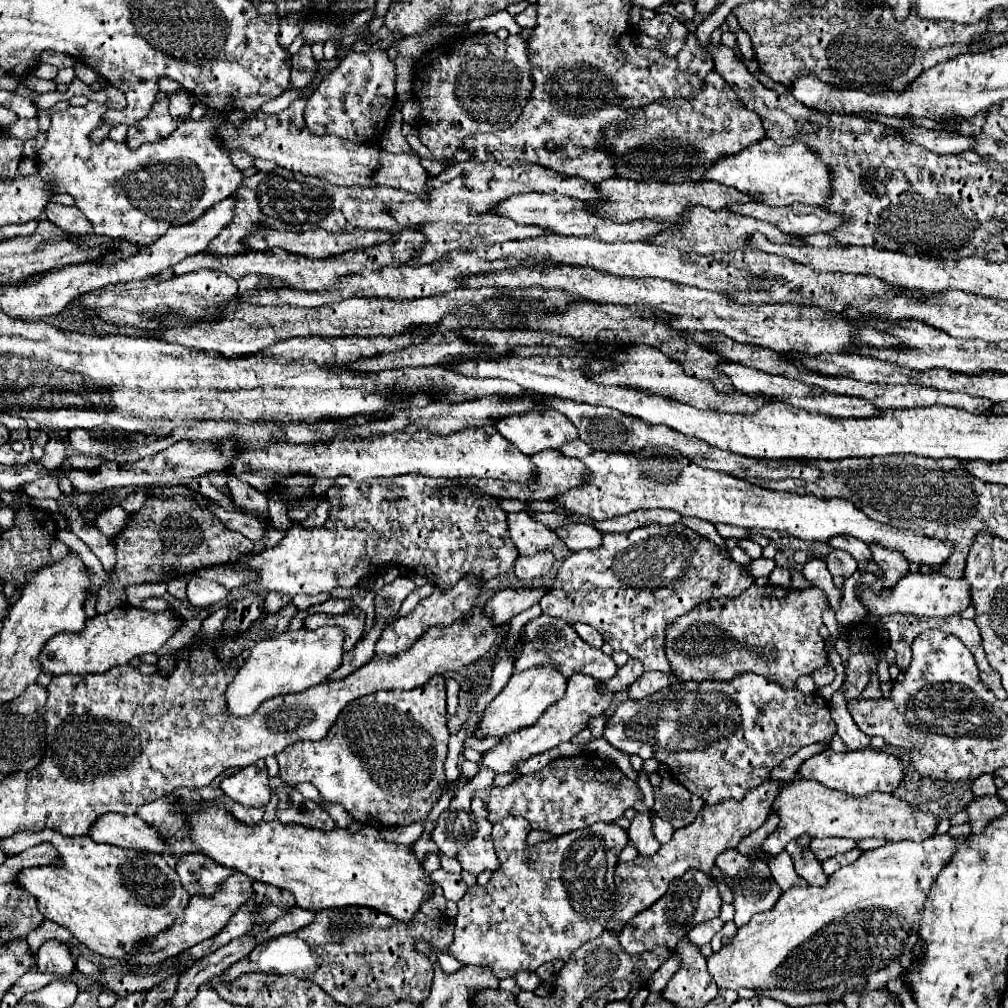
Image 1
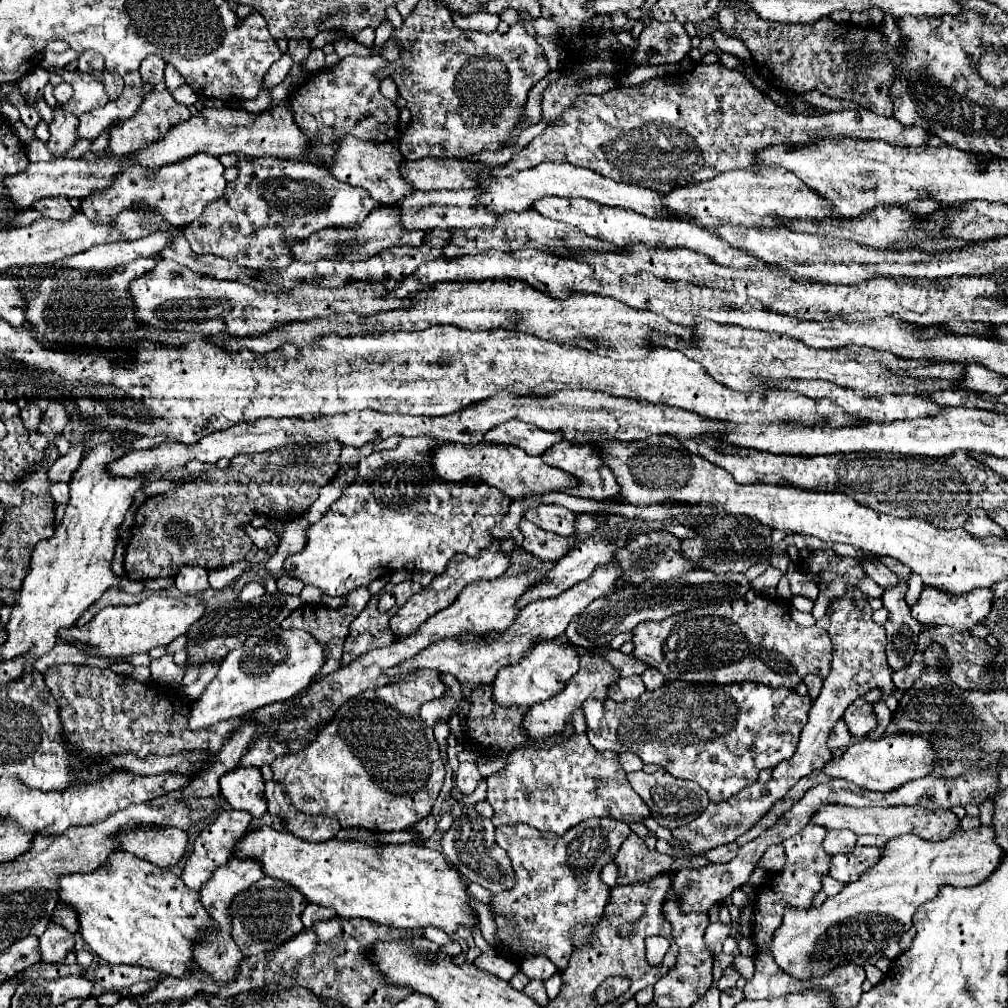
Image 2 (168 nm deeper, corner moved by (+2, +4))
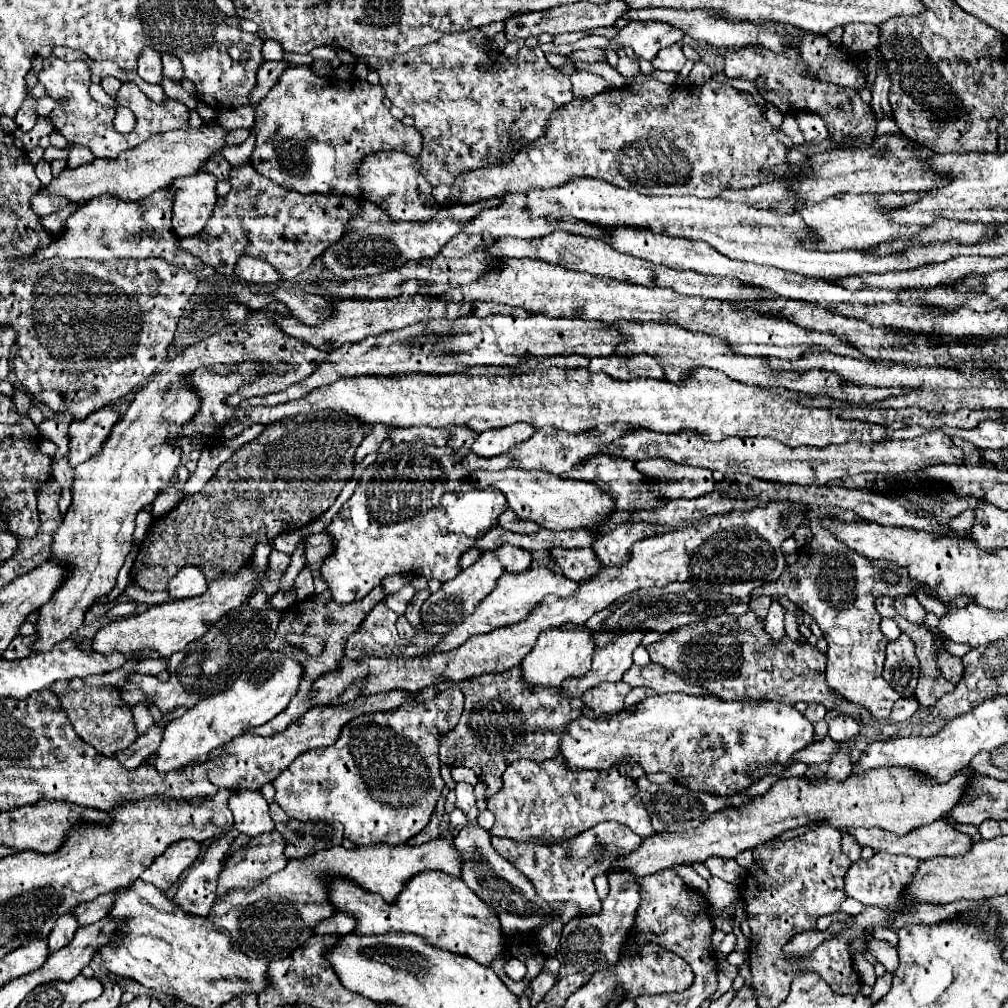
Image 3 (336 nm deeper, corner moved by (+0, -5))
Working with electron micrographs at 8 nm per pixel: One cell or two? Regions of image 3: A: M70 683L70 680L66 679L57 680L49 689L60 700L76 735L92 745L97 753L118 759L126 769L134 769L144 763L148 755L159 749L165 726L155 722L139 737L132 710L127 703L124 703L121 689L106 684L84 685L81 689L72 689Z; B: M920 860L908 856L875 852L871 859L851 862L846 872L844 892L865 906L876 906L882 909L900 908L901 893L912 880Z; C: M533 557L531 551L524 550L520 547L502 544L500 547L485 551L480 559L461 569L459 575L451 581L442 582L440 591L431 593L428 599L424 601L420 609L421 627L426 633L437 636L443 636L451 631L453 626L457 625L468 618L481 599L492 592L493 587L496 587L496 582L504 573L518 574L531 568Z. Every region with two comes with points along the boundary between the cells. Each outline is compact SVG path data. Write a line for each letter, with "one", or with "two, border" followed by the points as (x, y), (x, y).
A: two, border (138, 736), (128, 748), (122, 750), (114, 757)
B: one
C: one

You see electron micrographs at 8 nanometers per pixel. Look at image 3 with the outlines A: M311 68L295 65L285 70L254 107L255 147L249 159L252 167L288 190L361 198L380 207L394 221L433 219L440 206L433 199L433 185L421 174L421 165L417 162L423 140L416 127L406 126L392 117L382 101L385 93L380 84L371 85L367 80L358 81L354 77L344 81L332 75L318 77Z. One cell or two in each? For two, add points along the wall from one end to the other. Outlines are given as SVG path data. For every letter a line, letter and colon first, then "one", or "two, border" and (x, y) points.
A: two, border (416, 157), (394, 149), (378, 150), (366, 154), (356, 171), (361, 197)

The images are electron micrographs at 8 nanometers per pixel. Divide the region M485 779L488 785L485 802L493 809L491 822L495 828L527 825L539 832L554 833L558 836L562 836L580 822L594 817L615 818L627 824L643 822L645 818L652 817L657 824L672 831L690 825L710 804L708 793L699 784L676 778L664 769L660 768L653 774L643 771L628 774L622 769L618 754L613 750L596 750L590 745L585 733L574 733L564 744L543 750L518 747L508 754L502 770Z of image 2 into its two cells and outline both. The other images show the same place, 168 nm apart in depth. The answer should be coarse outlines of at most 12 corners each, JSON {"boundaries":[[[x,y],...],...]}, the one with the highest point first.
{"boundaries":[[[586,734],[518,747],[485,778],[495,828],[562,836],[651,812]],[[661,768],[627,778],[653,820],[670,831],[710,804],[699,784]]]}

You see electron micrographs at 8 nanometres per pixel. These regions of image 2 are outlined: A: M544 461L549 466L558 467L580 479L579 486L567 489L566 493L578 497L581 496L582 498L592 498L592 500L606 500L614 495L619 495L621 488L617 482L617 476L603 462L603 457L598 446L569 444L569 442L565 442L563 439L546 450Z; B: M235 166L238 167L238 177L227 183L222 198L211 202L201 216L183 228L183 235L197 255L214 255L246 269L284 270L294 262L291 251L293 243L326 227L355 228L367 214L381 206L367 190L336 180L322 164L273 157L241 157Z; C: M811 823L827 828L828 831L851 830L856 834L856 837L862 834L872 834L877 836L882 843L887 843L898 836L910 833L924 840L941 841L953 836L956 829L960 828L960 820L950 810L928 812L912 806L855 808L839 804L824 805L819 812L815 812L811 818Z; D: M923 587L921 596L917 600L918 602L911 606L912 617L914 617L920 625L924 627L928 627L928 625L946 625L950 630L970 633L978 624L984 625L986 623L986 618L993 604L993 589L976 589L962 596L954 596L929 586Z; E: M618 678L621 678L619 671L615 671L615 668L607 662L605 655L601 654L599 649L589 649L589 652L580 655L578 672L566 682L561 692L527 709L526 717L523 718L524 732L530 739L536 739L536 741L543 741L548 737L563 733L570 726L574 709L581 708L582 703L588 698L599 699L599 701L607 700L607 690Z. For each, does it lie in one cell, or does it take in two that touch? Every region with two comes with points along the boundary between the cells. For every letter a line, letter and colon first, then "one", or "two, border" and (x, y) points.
A: one
B: one
C: one
D: one
E: one

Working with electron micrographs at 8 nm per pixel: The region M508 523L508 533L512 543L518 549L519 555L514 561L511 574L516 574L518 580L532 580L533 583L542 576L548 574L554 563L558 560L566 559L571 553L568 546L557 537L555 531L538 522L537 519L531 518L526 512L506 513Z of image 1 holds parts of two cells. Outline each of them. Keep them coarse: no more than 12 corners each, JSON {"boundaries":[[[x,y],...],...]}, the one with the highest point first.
{"boundaries":[[[526,512],[506,513],[520,556],[571,553],[555,531]],[[551,550],[518,555],[511,574],[533,583],[548,574],[557,558]]]}

